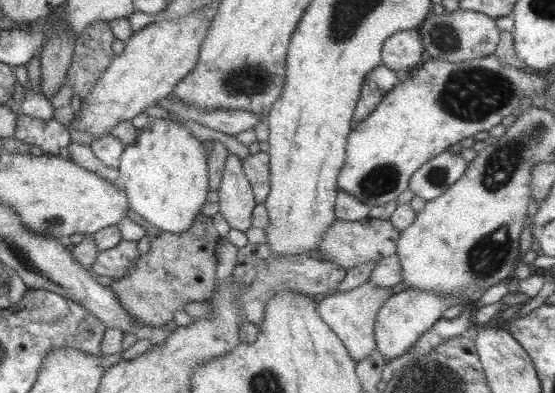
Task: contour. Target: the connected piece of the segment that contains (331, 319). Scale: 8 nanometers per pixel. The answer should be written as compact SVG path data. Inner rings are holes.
M371 281L349 290L331 292L322 296L316 304L316 312L321 321L344 344L353 361L359 361L375 349L373 326L379 307L391 296L391 289L375 287Z

